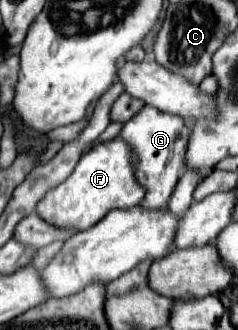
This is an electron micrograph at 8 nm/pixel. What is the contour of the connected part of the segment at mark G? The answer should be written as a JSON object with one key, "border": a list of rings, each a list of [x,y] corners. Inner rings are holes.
{"border":[[[143,106],[143,110],[139,110],[129,122],[123,124],[119,136],[129,140],[129,144],[133,146],[133,152],[139,158],[137,178],[141,178],[141,184],[149,188],[149,194],[145,194],[141,206],[149,206],[149,208],[167,206],[177,186],[177,180],[185,172],[185,150],[187,150],[189,134],[191,128],[181,118],[159,112],[153,106]]]}

